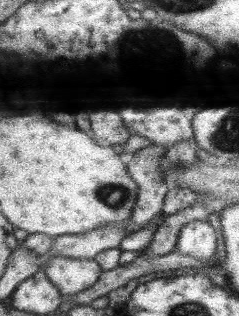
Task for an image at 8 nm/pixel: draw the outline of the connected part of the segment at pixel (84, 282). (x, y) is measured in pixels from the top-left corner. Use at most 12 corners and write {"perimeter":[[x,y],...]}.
{"perimeter":[[53,257],[43,273],[60,296],[91,288],[94,260]]}

